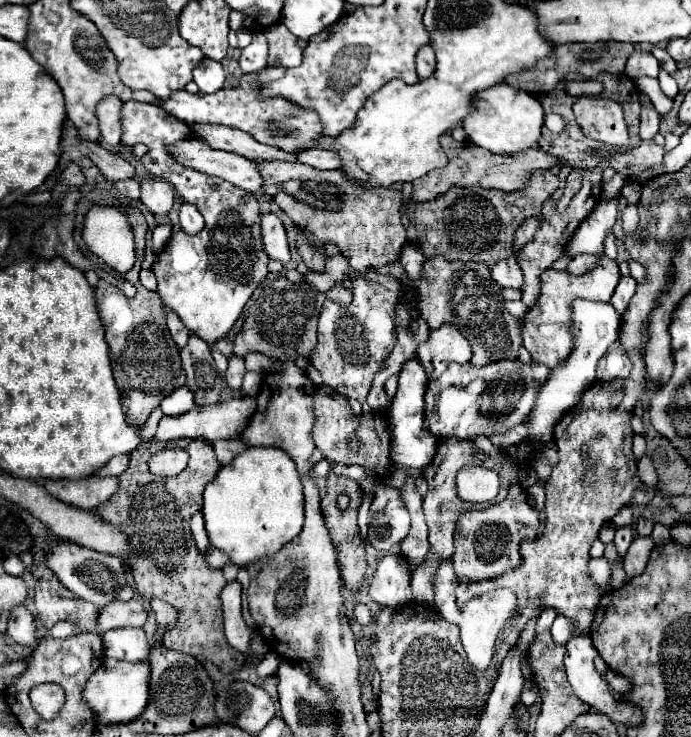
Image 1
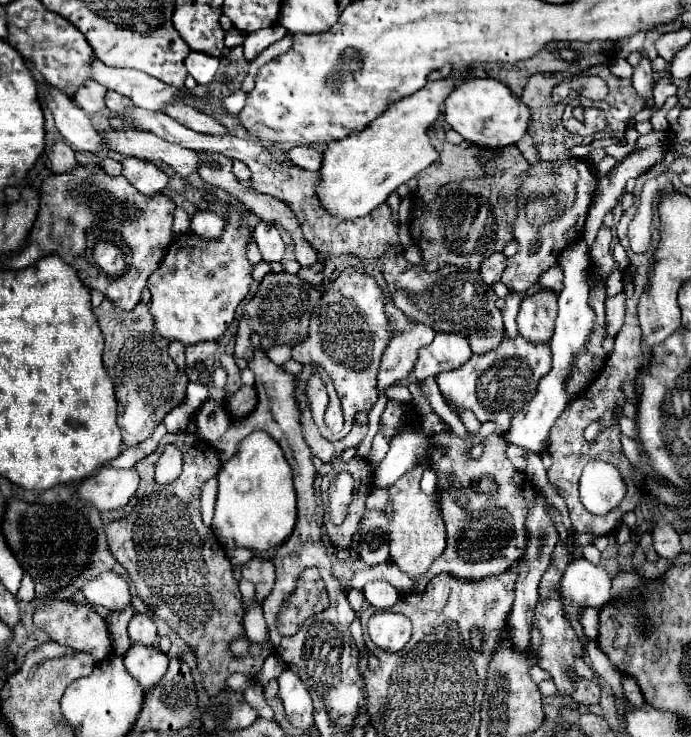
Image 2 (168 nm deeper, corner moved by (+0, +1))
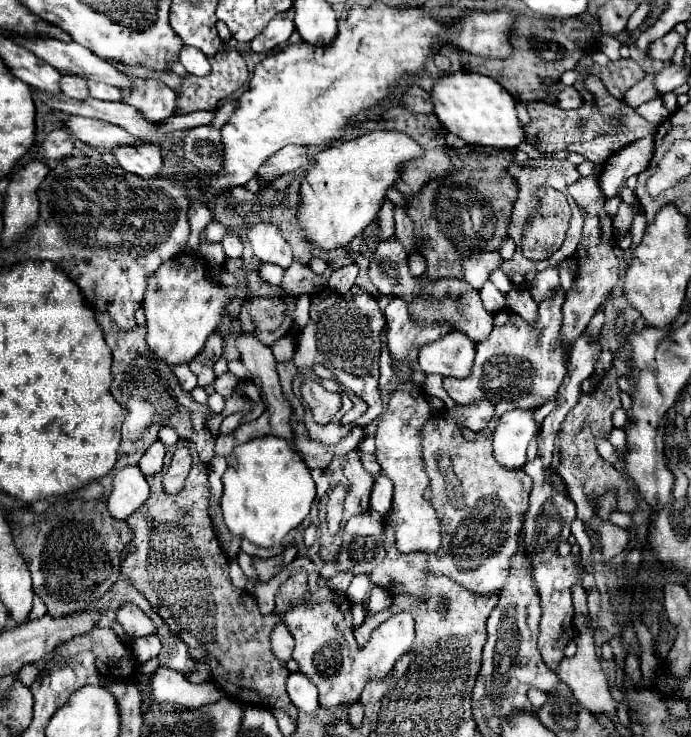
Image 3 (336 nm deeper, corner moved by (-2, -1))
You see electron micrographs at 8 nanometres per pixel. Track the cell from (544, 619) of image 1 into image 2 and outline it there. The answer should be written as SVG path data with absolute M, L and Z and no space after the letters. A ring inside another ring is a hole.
M585 558L573 560L561 580L563 598L575 606L589 604L595 608L601 608L611 600L611 580L609 574L597 566L591 564Z

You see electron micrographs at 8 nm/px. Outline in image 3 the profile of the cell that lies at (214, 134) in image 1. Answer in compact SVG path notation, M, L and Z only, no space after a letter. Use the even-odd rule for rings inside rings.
M133 80L133 82L135 90L123 92L123 102L141 110L145 118L153 118L153 122L167 120L177 114L177 94L163 82L155 80Z

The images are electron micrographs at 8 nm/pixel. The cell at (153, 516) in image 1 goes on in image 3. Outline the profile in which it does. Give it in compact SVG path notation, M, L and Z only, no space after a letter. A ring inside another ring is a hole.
M193 450L193 466L185 480L185 488L177 494L165 494L161 486L161 474L149 476L147 482L151 486L151 494L145 504L135 510L127 524L133 530L133 540L125 548L121 556L121 576L125 576L139 592L145 594L151 608L165 620L173 634L177 634L189 648L189 654L195 662L205 662L211 666L211 682L221 686L229 696L239 698L245 704L263 704L271 708L285 710L293 720L297 720L299 710L289 702L285 694L285 682L289 670L285 662L281 662L271 650L271 632L275 624L281 620L277 614L263 616L257 610L257 602L249 592L235 590L229 578L229 560L219 546L215 536L209 512L207 512L207 496L209 496L209 482L207 482L207 466L199 460L197 452Z

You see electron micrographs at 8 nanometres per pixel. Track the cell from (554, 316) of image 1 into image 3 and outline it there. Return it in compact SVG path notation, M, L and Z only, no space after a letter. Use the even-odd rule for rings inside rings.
M511 286L511 290L507 292L507 306L519 314L525 322L535 324L537 316L539 316L539 306L537 302L533 302L531 294L527 288L519 288L519 286Z

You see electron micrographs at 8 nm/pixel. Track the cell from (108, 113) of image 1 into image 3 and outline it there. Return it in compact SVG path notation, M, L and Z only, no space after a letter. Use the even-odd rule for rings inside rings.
M63 76L61 78L61 92L67 98L75 98L75 100L87 100L87 98L91 98L89 90L87 90L87 84L79 76Z

